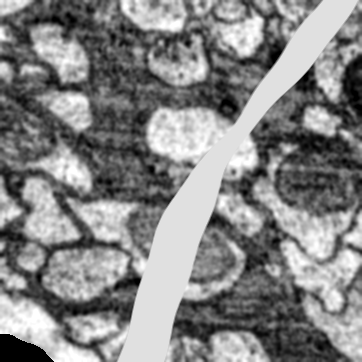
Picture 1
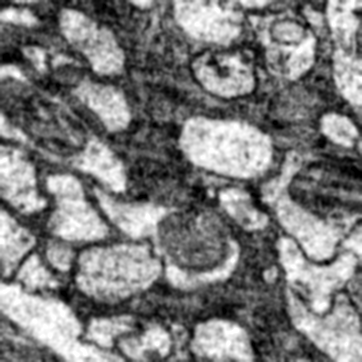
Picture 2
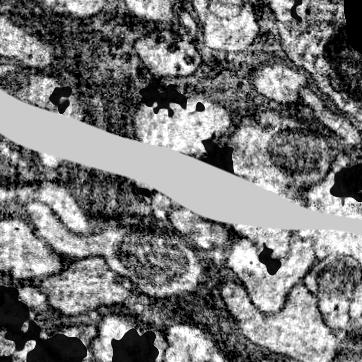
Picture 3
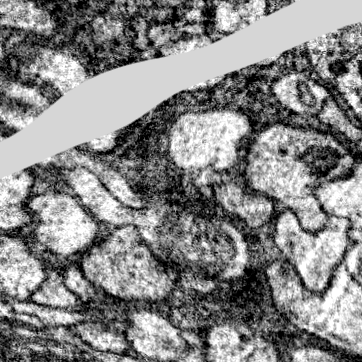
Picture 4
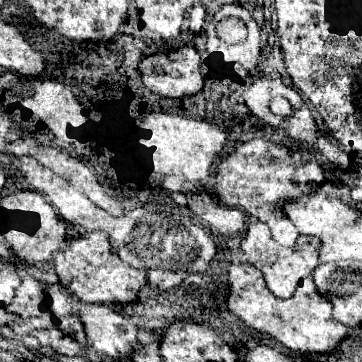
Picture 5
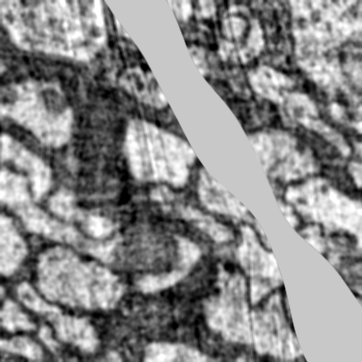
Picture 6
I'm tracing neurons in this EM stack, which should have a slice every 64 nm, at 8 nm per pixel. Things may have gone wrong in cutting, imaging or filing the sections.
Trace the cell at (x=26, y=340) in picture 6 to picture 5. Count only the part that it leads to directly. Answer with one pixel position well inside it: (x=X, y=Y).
(x=61, y=343)

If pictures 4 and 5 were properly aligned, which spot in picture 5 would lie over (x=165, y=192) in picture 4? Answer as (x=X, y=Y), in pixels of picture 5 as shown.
(x=139, y=192)

